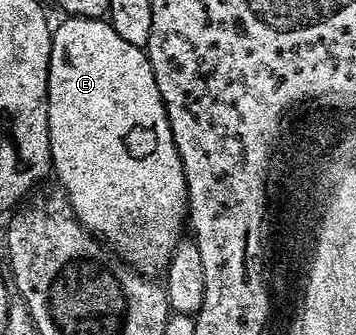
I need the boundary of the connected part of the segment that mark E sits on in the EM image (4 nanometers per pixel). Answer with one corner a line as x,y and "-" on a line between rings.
62,17
62,22
56,23
53,30
53,43
51,44
51,60
49,61
49,107
47,120
49,121
49,160
52,173
57,173
60,189
64,190
65,197
73,215
81,222
81,227
88,230
94,238
107,244
108,249
116,257
124,260
125,264
132,266
138,274
157,276
168,267
171,256
175,252
178,242
182,241
182,224
187,218
189,193
185,187
185,173
179,152
173,143
173,133
169,117
165,111
165,101
159,96
159,88
155,84
153,69
149,63
149,55
144,49
135,44
127,44
119,32
108,20
101,18
74,18

